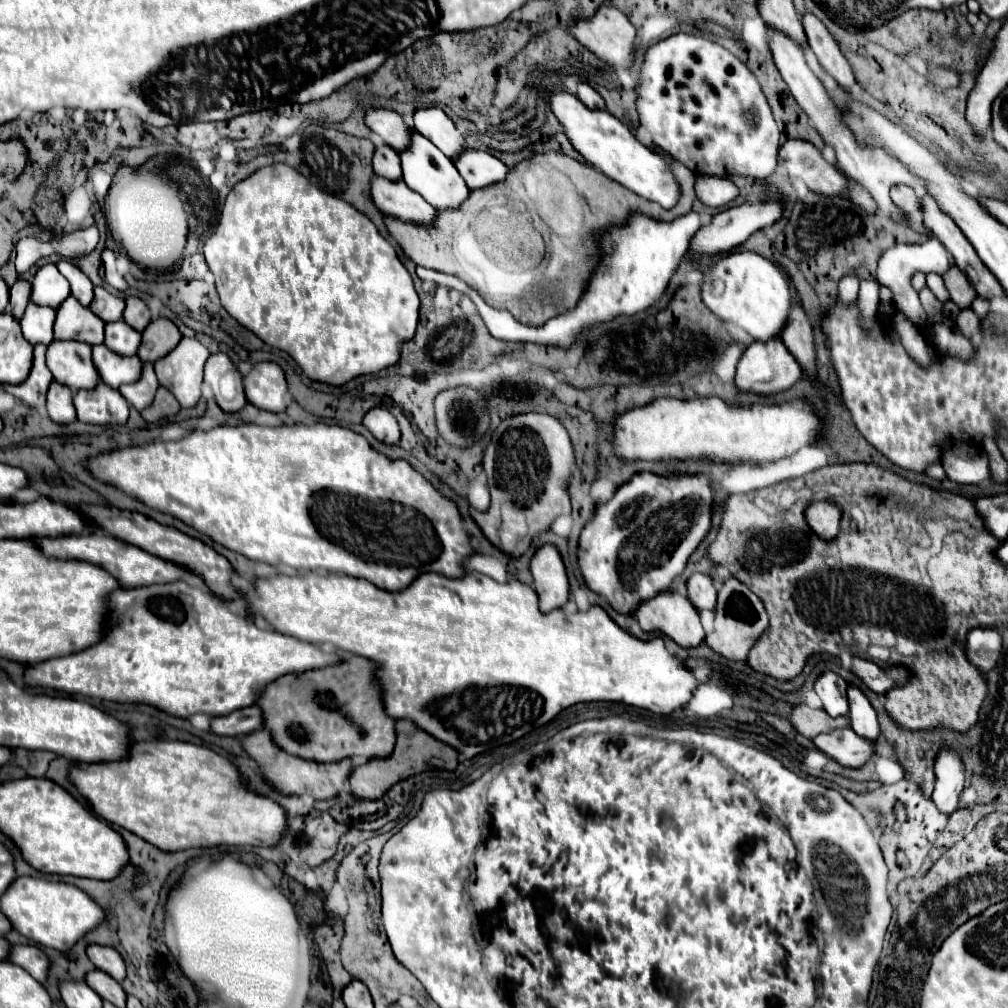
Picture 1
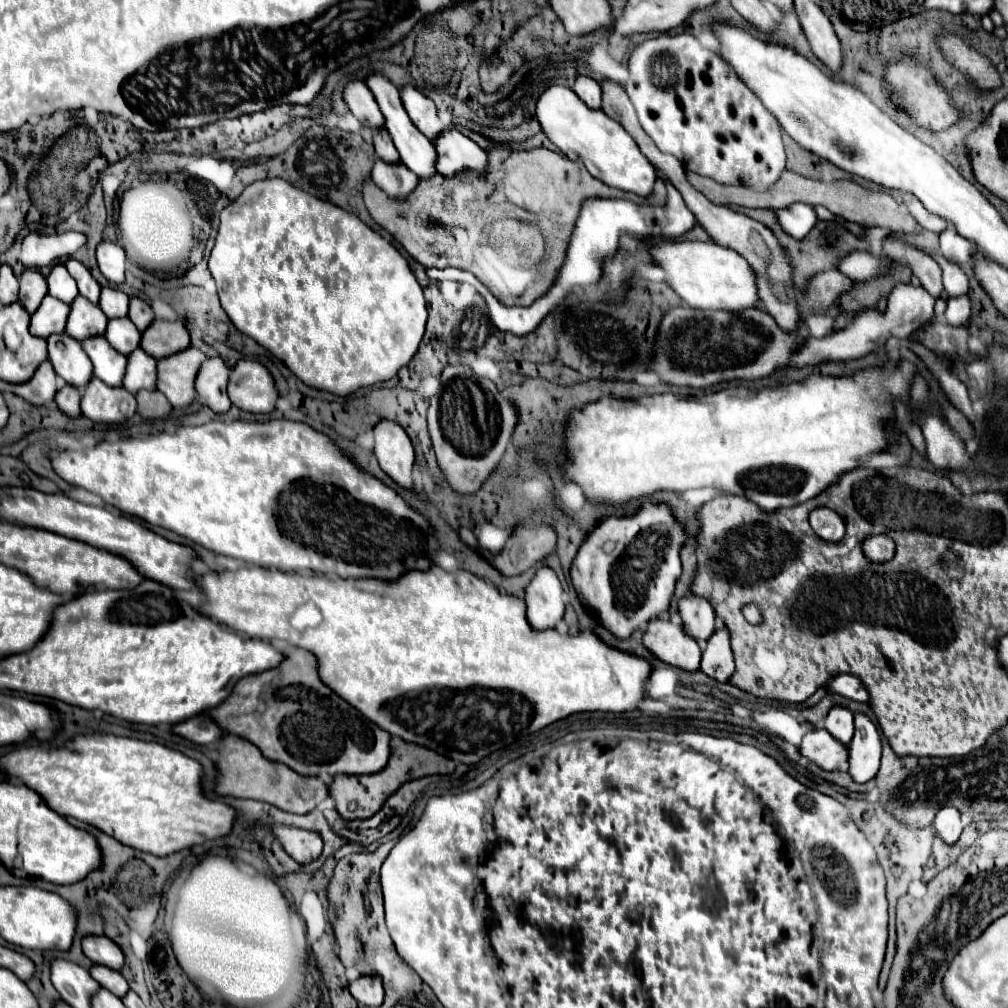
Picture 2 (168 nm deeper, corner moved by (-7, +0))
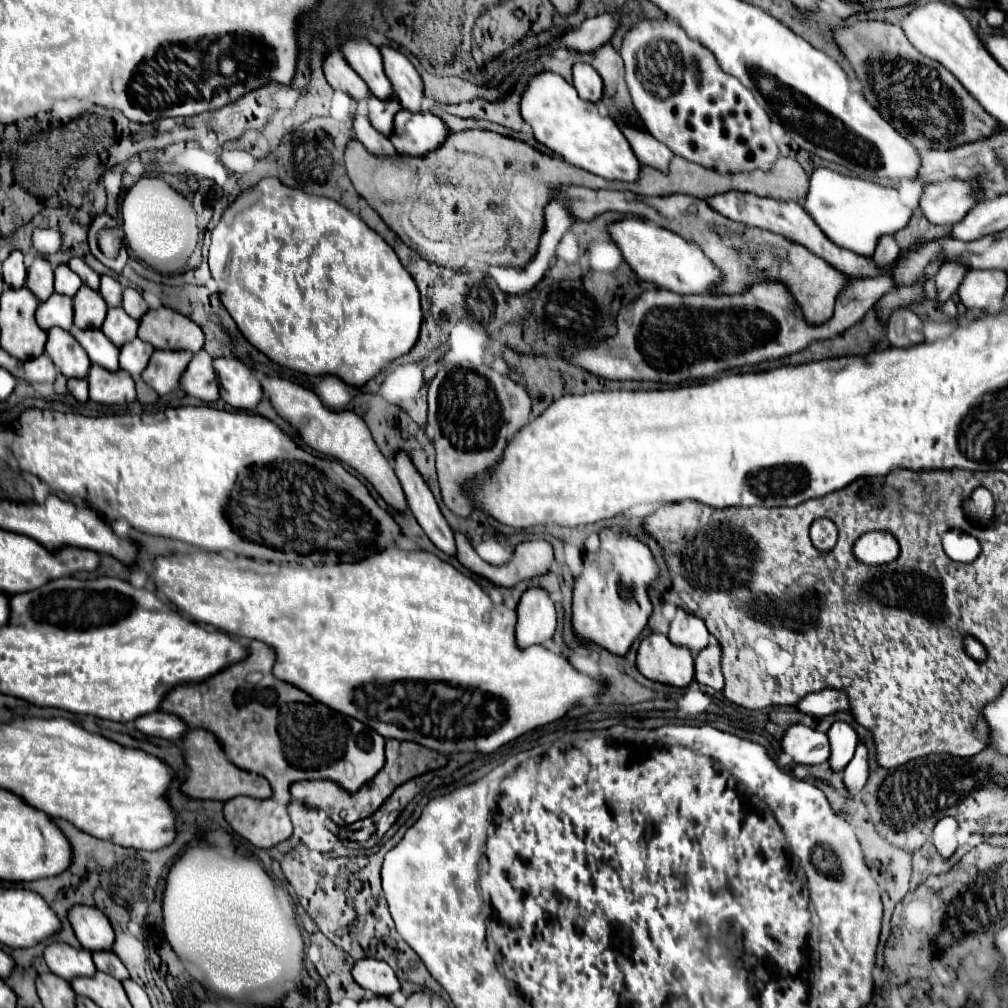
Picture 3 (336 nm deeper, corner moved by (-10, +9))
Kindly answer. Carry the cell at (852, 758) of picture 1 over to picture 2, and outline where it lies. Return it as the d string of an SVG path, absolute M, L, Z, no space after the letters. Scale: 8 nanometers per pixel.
M827 729L805 733L801 753L807 759L813 759L825 771L839 771L839 765L849 761L849 747L837 741Z

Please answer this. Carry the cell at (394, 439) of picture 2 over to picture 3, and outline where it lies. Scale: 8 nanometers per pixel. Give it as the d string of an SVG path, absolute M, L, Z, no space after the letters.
M404 452L396 454L394 470L404 488L408 506L410 506L412 514L416 516L418 524L422 526L422 530L426 532L426 536L432 540L432 544L438 550L442 550L448 556L456 556L454 532L448 526L448 522L444 520L430 488L424 484L422 476L418 474L418 470L414 468L414 464L410 462L410 458Z

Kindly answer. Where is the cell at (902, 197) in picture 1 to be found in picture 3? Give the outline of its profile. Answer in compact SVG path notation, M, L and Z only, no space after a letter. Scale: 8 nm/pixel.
M976 178L940 180L924 186L920 206L932 224L954 226L972 210L980 192L982 186Z

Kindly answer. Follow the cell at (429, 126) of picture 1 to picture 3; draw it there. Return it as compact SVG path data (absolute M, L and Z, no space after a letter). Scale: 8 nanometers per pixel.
M380 46L380 54L382 54L386 78L390 80L394 94L398 94L402 108L410 112L420 112L424 88L422 88L422 80L416 68L412 66L412 62L402 52L390 46Z

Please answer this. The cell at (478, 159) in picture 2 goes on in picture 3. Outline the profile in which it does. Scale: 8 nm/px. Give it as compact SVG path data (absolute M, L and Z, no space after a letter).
M400 110L394 116L394 130L390 142L400 154L428 154L442 144L442 138L450 134L448 126L430 112L408 112Z

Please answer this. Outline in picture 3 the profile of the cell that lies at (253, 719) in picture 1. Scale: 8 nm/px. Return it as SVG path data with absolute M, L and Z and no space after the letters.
M160 710L146 714L142 718L136 718L134 728L146 736L156 736L156 738L162 738L168 742L178 740L186 732L186 728L182 728L182 722L178 722L178 718L174 718L170 714L162 714Z

